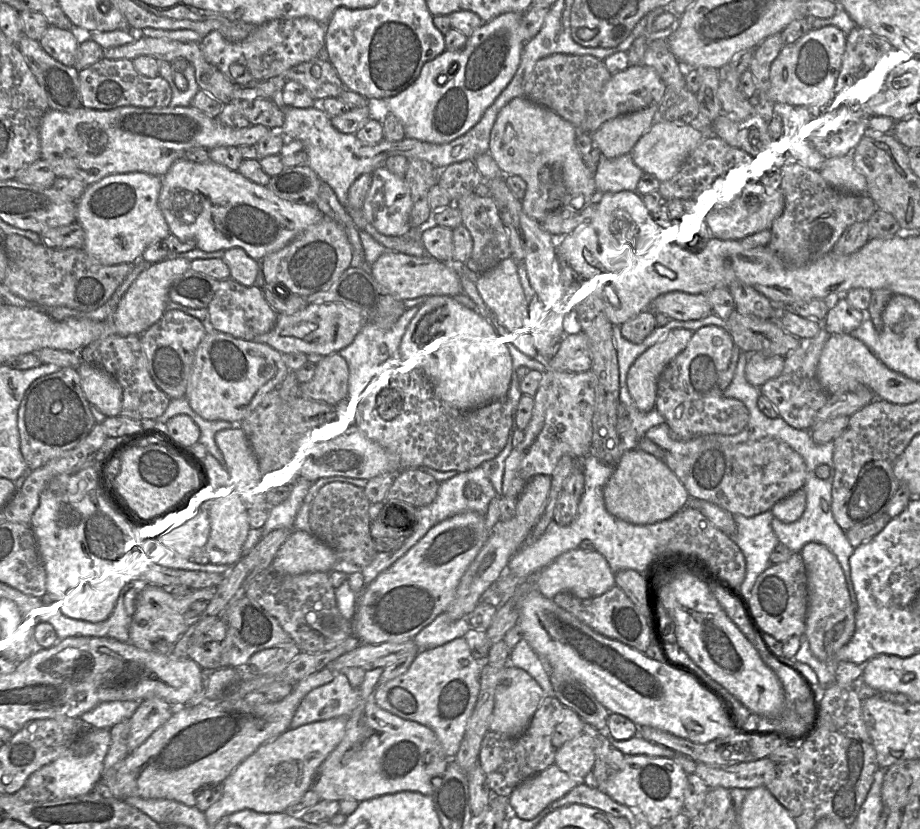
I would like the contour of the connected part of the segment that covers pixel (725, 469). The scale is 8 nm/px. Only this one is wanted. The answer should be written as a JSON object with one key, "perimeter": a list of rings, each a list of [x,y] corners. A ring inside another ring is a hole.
{"perimeter":[[[645,436],[638,442],[638,447],[663,461],[678,477],[691,498],[714,503],[732,515],[752,517],[771,510],[777,502],[803,488],[807,476],[807,468],[801,455],[786,443],[774,438],[736,445],[709,438],[698,452],[687,456],[674,456]]]}

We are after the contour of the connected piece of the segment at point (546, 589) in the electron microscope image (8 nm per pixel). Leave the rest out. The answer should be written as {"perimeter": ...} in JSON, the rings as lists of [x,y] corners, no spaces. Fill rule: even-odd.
{"perimeter":[[[579,548],[567,551],[557,557],[533,578],[534,586],[546,598],[553,599],[558,593],[569,593],[580,599],[600,596],[615,586],[615,573],[606,559],[597,551],[583,551]]]}

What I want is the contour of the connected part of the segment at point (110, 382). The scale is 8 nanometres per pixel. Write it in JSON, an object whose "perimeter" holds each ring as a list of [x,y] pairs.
{"perimeter":[[[81,362],[78,373],[83,393],[90,403],[107,418],[116,418],[121,414],[122,388],[105,371]]]}

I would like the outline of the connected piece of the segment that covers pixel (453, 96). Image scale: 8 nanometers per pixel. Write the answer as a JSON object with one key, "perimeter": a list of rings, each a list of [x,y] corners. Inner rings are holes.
{"perimeter":[[[508,12],[484,23],[467,38],[462,50],[445,50],[432,61],[426,62],[418,78],[404,91],[384,100],[368,100],[366,107],[350,109],[342,115],[333,116],[330,118],[332,125],[341,133],[355,134],[369,119],[379,119],[379,116],[383,119],[386,114],[390,113],[402,123],[408,138],[433,144],[447,144],[461,137],[479,122],[484,112],[495,102],[514,77],[525,44],[521,37],[521,19],[522,15]]]}

